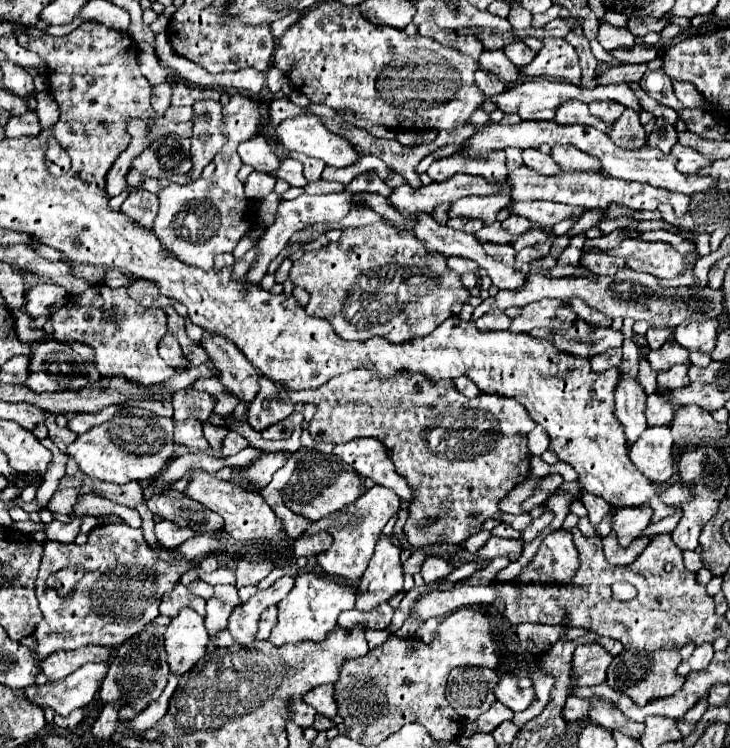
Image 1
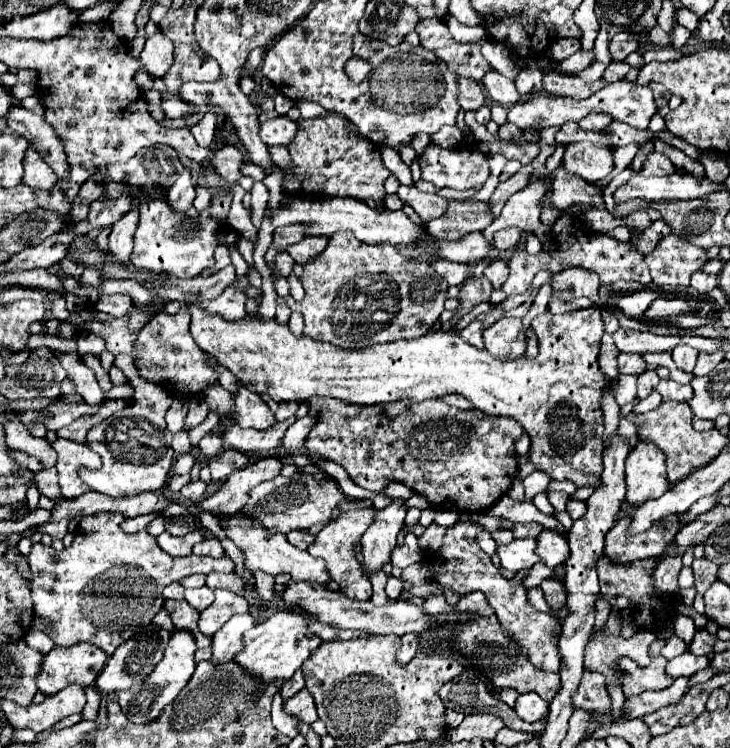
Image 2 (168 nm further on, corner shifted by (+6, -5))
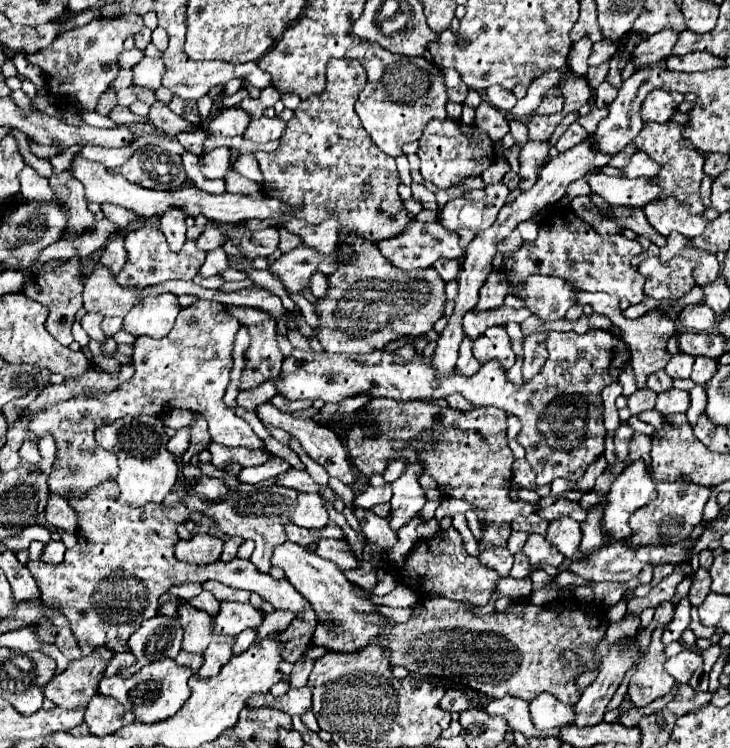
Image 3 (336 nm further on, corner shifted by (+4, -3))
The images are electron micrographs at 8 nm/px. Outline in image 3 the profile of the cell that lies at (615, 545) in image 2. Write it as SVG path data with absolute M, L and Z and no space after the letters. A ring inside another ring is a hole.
M661 481L657 483L657 497L641 507L639 511L633 513L631 517L631 529L635 535L627 541L629 545L651 545L651 543L661 543L661 545L675 545L679 541L685 541L689 533L701 523L703 519L703 507L711 495L711 489L699 487L695 483L687 481Z

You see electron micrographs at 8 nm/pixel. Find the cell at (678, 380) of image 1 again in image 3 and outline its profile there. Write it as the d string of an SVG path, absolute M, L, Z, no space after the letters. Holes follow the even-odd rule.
M671 389L667 393L659 393L655 409L661 415L685 413L689 409L689 393L687 391L679 391L679 389Z

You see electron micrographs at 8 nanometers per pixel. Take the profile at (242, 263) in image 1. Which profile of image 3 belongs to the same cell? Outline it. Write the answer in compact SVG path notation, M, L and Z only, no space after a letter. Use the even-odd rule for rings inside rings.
M95 267L95 271L85 281L83 307L87 311L101 313L103 317L125 317L127 311L139 303L139 293L141 289L119 287L107 267Z

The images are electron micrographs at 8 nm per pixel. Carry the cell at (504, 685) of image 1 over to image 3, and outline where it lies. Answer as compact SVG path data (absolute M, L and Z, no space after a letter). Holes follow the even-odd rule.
M541 693L535 697L535 701L529 703L531 707L531 717L537 729L553 729L561 725L573 725L575 719L575 709L571 705L565 705L557 701L549 693Z

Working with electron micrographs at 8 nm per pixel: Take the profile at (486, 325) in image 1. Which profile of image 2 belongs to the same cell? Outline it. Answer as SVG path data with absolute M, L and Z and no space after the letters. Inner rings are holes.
M471 321L461 333L459 333L467 343L475 345L475 347L483 347L483 325L481 321Z

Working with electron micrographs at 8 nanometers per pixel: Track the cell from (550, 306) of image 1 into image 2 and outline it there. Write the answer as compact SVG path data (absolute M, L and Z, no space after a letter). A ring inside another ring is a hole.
M501 317L495 325L483 331L485 349L503 359L515 359L527 347L525 329L521 325L521 317Z

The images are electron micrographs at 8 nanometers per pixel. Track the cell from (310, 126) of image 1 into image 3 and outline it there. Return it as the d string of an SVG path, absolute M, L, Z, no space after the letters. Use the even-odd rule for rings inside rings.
M261 117L261 119L253 119L247 127L247 131L243 133L245 139L251 139L255 143L269 143L275 141L283 135L285 131L285 123L279 117Z

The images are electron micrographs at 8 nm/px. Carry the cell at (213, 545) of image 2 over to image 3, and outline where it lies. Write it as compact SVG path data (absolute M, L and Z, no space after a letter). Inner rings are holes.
M231 537L225 541L225 547L223 547L223 555L221 555L221 561L231 561L237 557L237 549L239 545L243 543L241 537Z

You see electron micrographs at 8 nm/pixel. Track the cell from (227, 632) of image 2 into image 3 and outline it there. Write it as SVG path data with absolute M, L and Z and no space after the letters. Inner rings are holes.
M211 643L207 647L207 651L203 653L203 665L195 675L199 679L205 679L205 677L219 673L219 669L231 659L231 649L233 649L231 643L229 645L227 643Z

